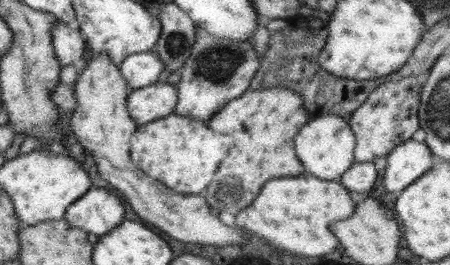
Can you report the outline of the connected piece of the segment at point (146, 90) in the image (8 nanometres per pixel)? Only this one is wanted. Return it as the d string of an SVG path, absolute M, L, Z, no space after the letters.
M161 82L130 91L127 97L129 115L139 126L175 113L178 102L176 86Z

